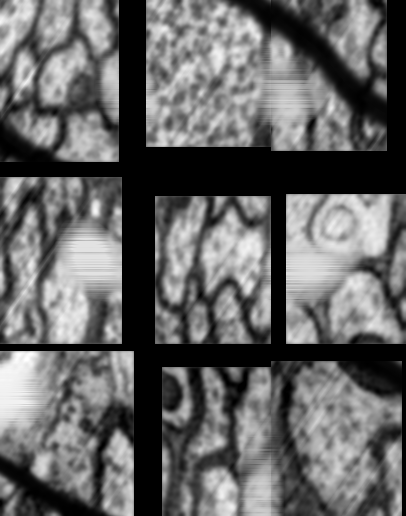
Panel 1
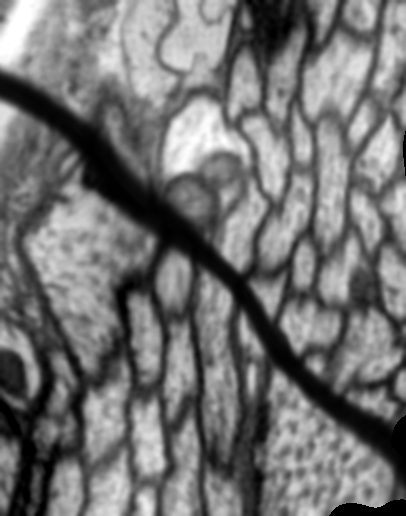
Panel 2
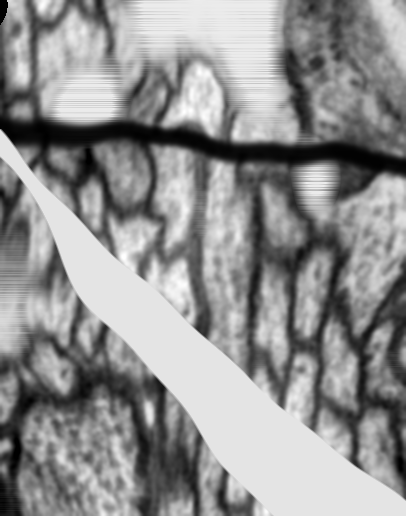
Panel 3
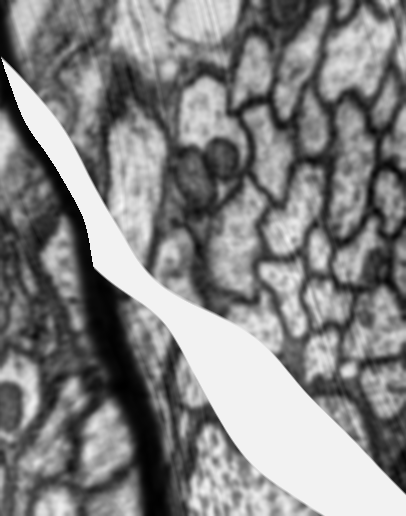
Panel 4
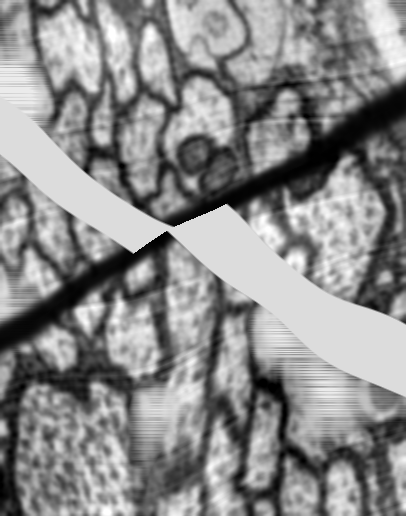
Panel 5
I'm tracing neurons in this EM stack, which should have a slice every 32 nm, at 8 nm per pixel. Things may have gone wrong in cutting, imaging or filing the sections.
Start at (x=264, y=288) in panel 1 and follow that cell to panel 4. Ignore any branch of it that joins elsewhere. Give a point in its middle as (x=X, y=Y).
(x=381, y=110)

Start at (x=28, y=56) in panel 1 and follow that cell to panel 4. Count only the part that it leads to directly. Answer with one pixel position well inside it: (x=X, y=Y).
(x=318, y=248)

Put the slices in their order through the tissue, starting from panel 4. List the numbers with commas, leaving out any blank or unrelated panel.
4, 2, 5, 3, 1

